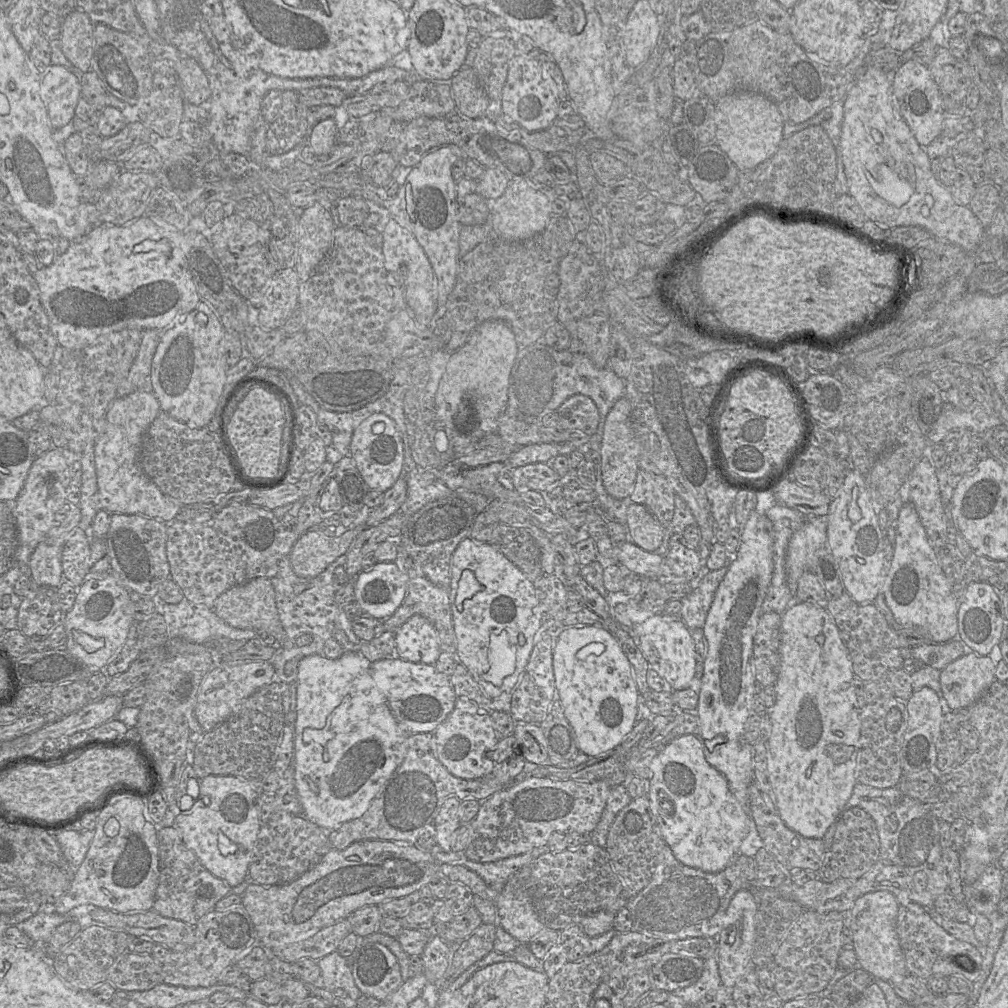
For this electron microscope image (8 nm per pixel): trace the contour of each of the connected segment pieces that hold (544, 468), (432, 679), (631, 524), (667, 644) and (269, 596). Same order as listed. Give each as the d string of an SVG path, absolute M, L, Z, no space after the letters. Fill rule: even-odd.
M532 463L512 470L512 484L516 491L547 492L559 485L560 478L551 463Z
M392 655L372 662L370 673L384 694L393 717L408 734L433 733L454 708L457 696L453 691L450 677L439 672L433 664L410 662Z
M631 503L628 506L625 525L628 540L641 549L654 552L662 544L664 527L644 505Z
M635 600L617 604L613 608L613 615L620 624L632 630L649 667L659 673L670 691L689 688L696 672L695 650L690 629L685 625L681 617L671 617L665 613L653 614L644 611Z
M257 577L230 587L215 600L213 610L218 617L232 627L268 634L280 644L285 640L285 631L279 620L275 592L270 578Z

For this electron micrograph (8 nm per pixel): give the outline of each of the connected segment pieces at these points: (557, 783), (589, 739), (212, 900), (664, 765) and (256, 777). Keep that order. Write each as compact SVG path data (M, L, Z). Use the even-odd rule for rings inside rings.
M525 776L481 801L471 822L472 838L464 852L472 861L486 863L546 846L552 833L591 833L597 826L611 787L603 781L553 780Z
M576 624L563 629L553 648L556 698L574 730L577 747L590 757L617 747L633 729L639 691L629 660L604 625Z
M157 826L157 831L159 883L152 909L164 917L195 926L207 912L215 908L220 899L232 892L232 888L200 863L196 855L185 846L175 826Z
M687 734L673 739L652 760L650 770L646 795L661 836L673 856L685 866L708 873L717 873L730 866L751 831L752 819L747 808L734 798L725 777L707 762L699 737Z
M271 682L245 699L230 717L204 732L192 755L196 779L208 775L232 775L260 783L275 762L284 727L281 682Z

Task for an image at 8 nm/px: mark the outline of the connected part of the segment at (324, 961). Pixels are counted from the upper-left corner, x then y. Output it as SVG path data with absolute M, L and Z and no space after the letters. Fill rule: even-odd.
M337 951L319 959L318 965L321 970L320 986L332 992L335 989L343 989L354 1001L362 996L352 974L349 960L342 957Z

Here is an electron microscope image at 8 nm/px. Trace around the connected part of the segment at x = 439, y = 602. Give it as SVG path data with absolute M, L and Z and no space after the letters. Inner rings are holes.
M398 546L398 555L394 562L407 577L407 590L405 599L397 610L391 616L381 621L384 629L395 632L411 616L420 614L429 619L437 630L441 651L456 653L456 639L449 600L449 587L442 587L432 583L423 574L417 563L400 546Z

